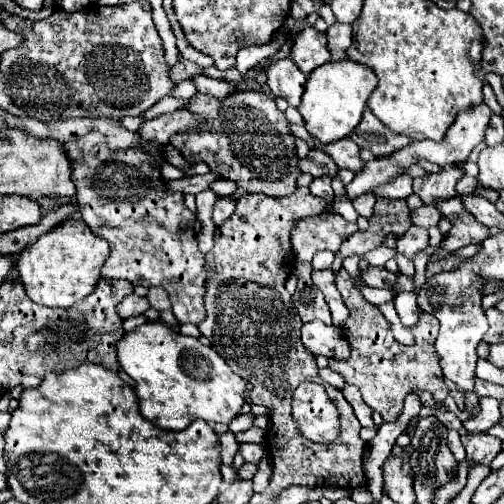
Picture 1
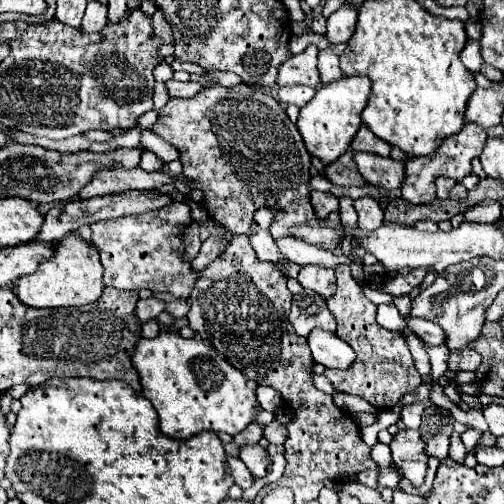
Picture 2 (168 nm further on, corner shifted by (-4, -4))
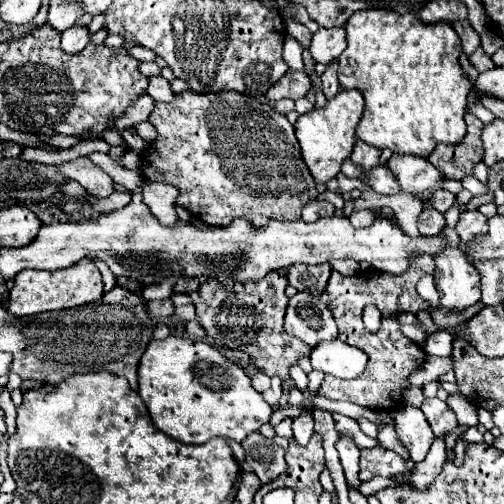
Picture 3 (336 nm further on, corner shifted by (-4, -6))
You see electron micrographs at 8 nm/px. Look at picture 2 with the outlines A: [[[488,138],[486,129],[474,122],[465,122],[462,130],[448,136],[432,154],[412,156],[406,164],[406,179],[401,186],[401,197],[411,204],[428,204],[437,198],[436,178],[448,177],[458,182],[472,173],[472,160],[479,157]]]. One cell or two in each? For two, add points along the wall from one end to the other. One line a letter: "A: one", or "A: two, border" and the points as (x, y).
A: one

